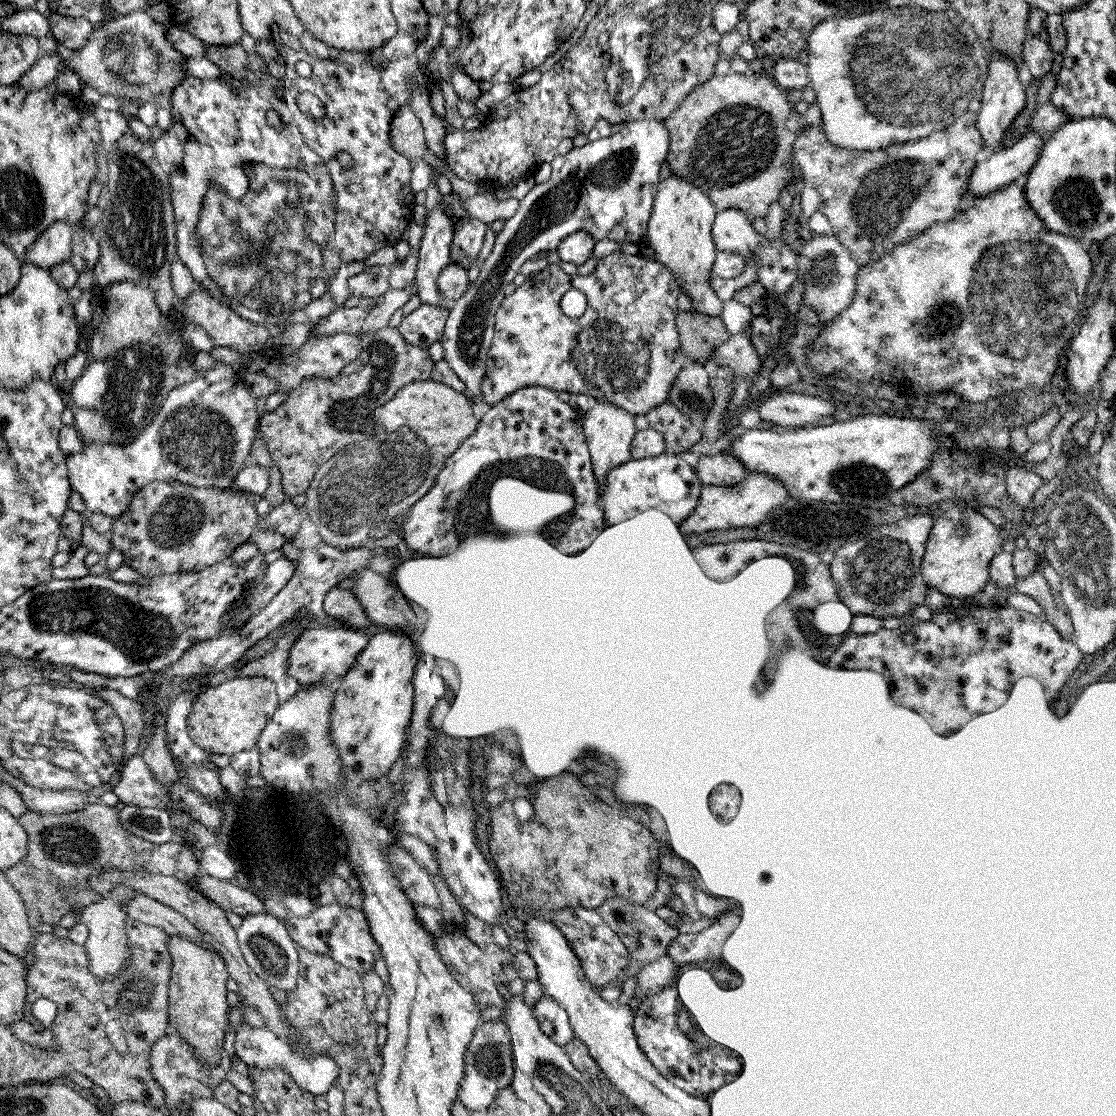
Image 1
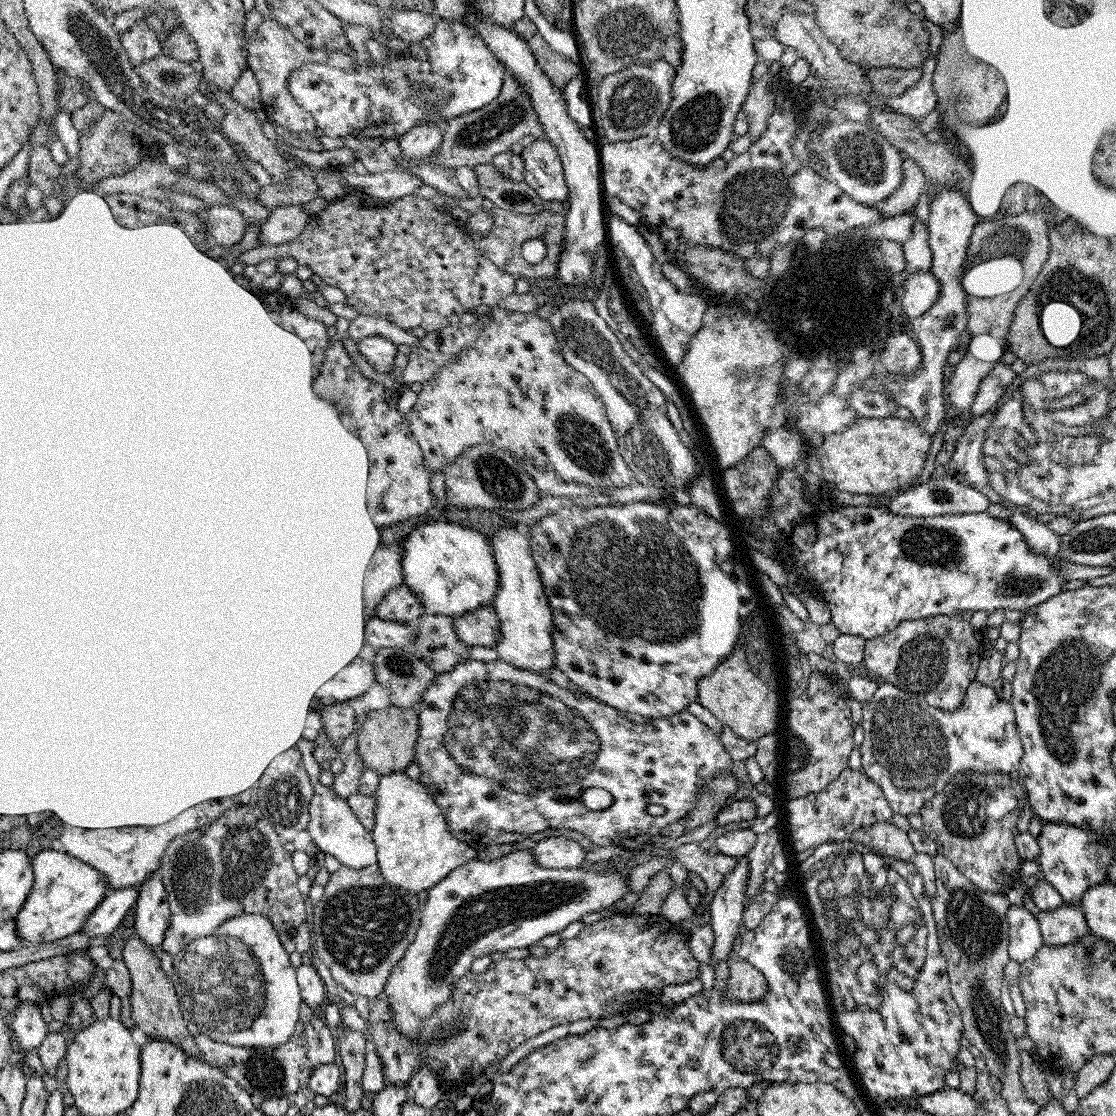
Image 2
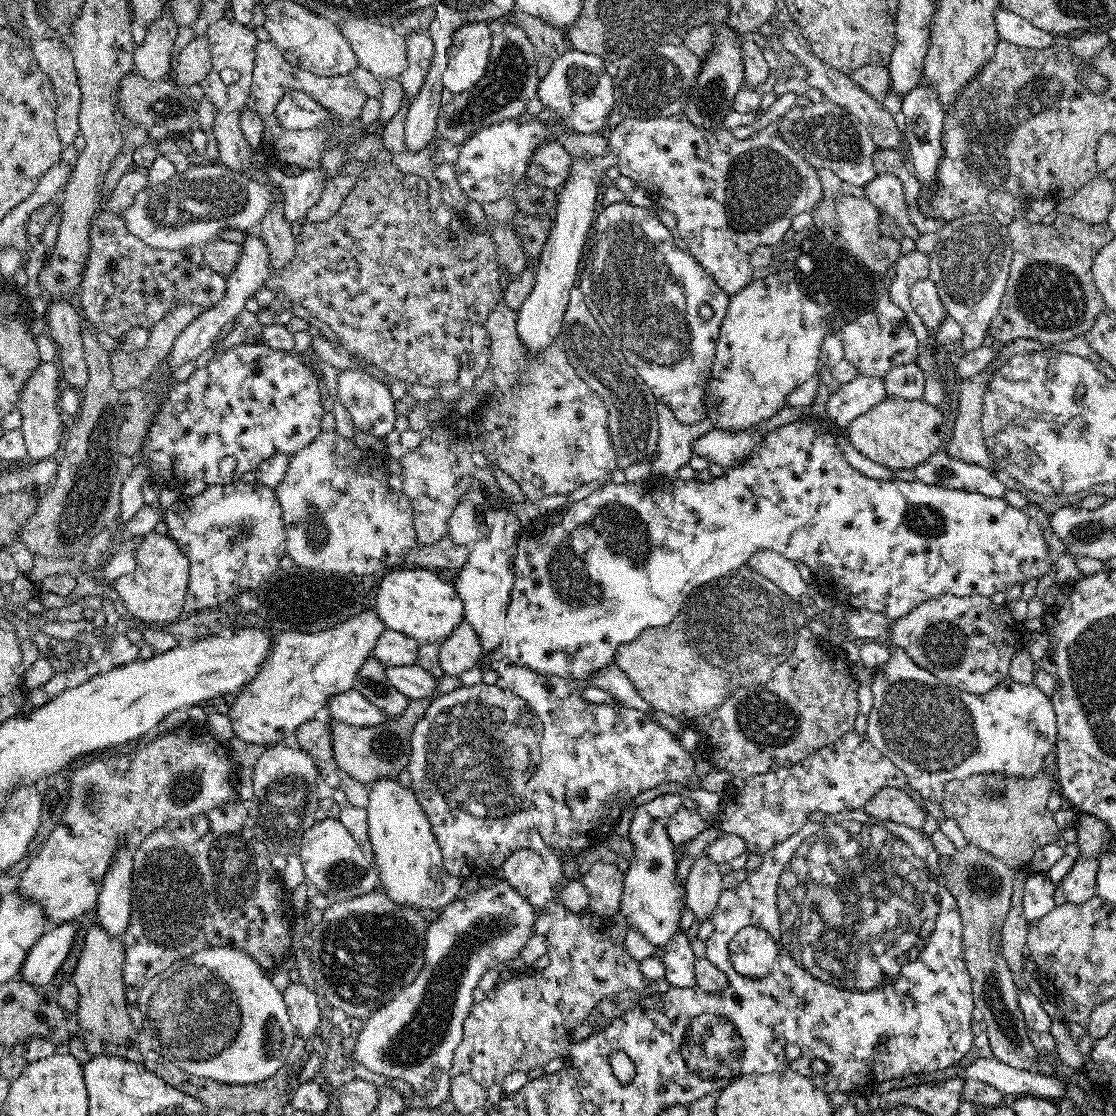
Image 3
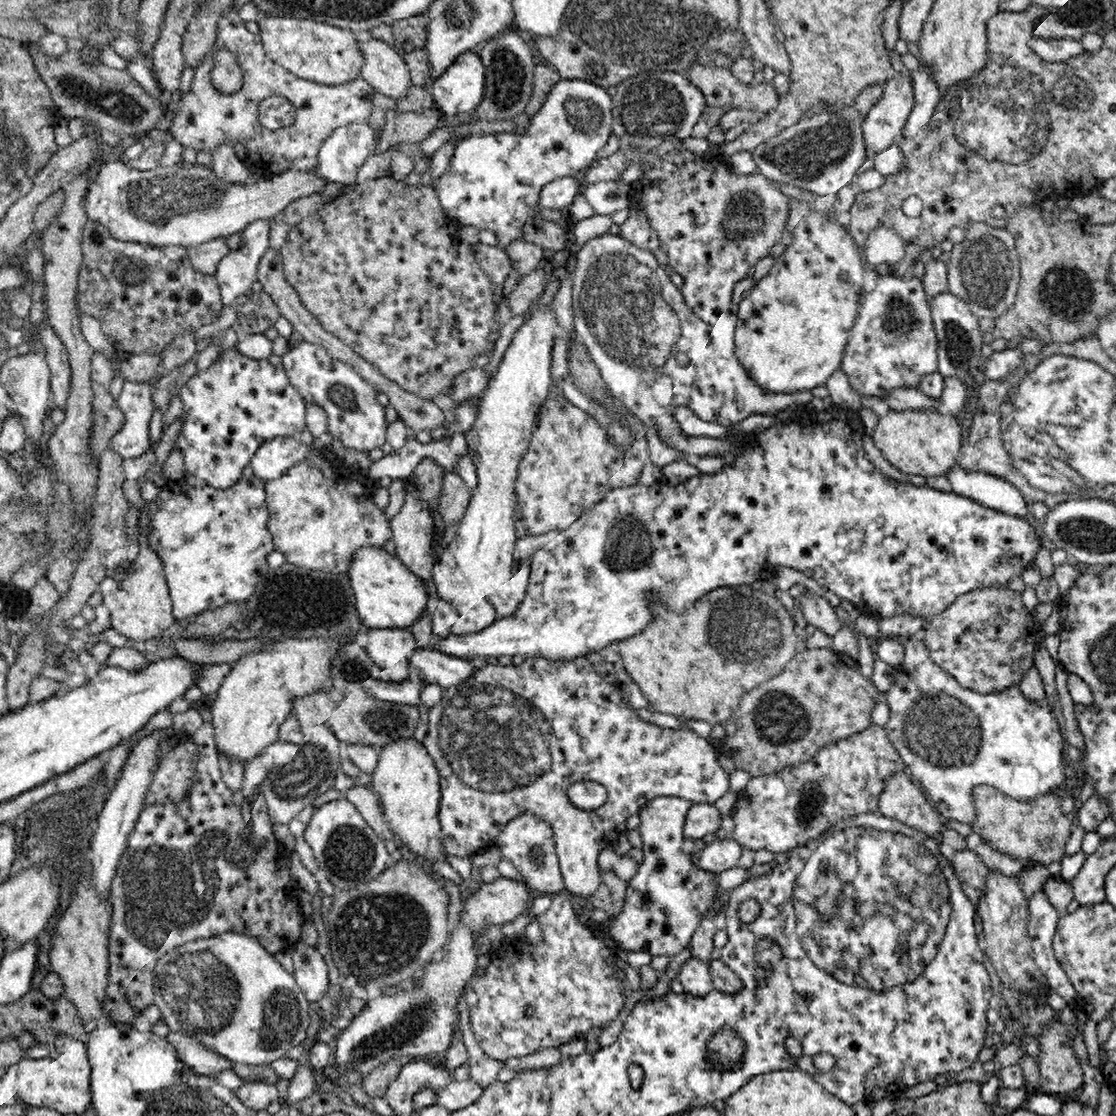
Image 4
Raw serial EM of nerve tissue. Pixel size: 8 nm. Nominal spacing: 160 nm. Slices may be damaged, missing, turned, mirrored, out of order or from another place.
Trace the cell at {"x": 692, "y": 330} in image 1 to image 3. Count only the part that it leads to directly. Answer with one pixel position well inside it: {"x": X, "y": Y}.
{"x": 366, "y": 753}

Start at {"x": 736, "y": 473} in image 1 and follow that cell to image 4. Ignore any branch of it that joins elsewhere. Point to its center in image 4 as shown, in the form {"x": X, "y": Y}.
{"x": 394, "y": 649}

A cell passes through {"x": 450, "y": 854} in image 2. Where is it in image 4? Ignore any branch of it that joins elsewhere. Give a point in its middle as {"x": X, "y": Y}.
{"x": 409, "y": 780}

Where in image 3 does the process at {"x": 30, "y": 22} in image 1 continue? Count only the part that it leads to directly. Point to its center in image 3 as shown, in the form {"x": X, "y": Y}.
{"x": 1008, "y": 1081}

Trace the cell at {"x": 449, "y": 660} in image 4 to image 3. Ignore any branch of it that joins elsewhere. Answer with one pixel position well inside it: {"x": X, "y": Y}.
{"x": 416, "y": 682}

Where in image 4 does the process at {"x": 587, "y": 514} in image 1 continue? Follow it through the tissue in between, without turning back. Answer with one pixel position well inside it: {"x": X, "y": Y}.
{"x": 808, "y": 498}

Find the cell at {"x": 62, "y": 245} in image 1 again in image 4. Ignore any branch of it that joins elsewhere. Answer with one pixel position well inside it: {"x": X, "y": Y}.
{"x": 1089, "y": 888}

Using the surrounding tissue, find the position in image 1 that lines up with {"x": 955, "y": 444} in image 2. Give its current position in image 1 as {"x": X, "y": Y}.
{"x": 155, "y": 734}

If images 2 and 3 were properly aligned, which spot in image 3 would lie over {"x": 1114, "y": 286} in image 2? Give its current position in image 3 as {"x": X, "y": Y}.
{"x": 1087, "y": 278}

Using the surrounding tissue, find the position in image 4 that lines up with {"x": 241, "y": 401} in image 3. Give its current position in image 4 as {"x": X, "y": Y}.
{"x": 228, "y": 400}

